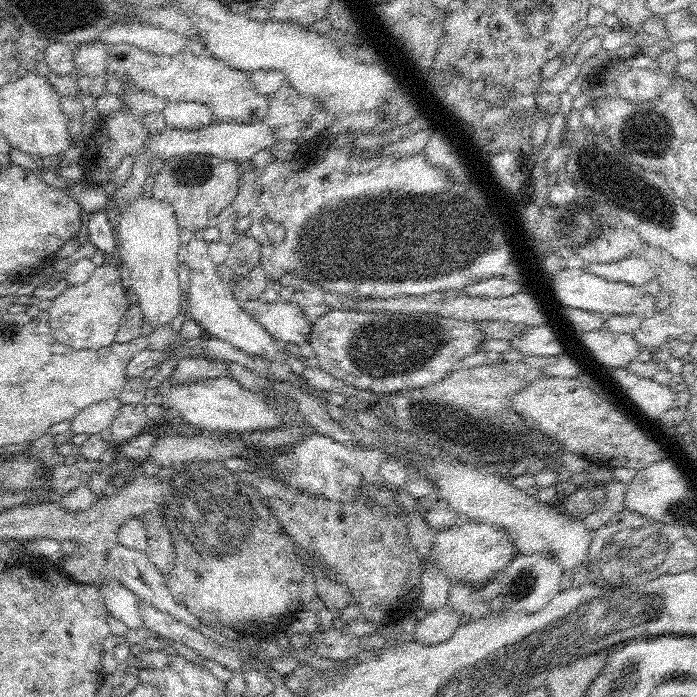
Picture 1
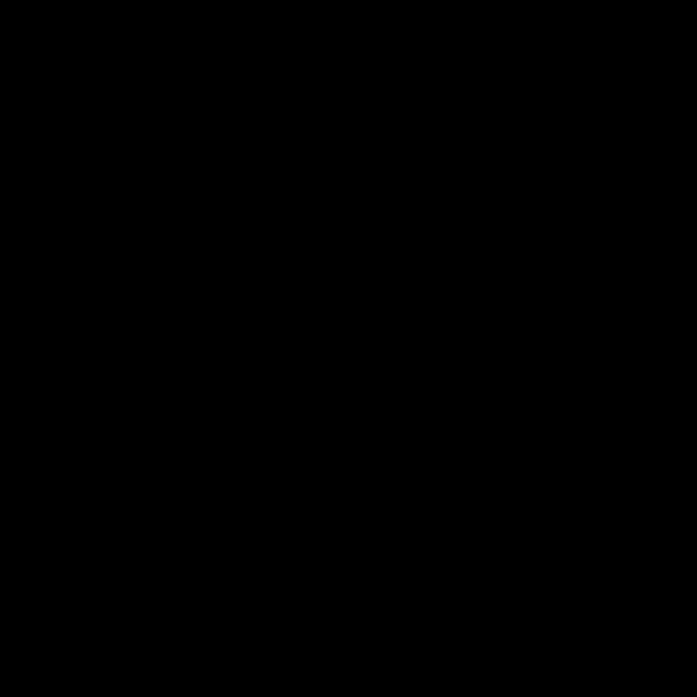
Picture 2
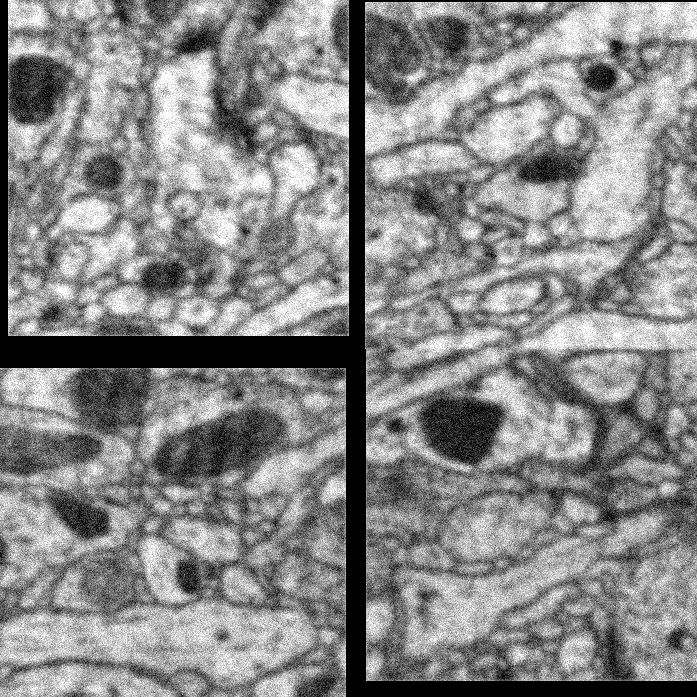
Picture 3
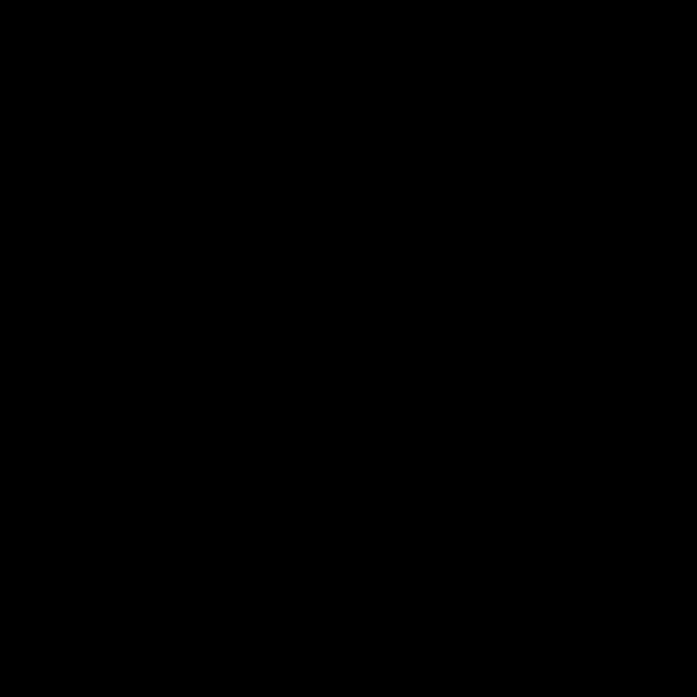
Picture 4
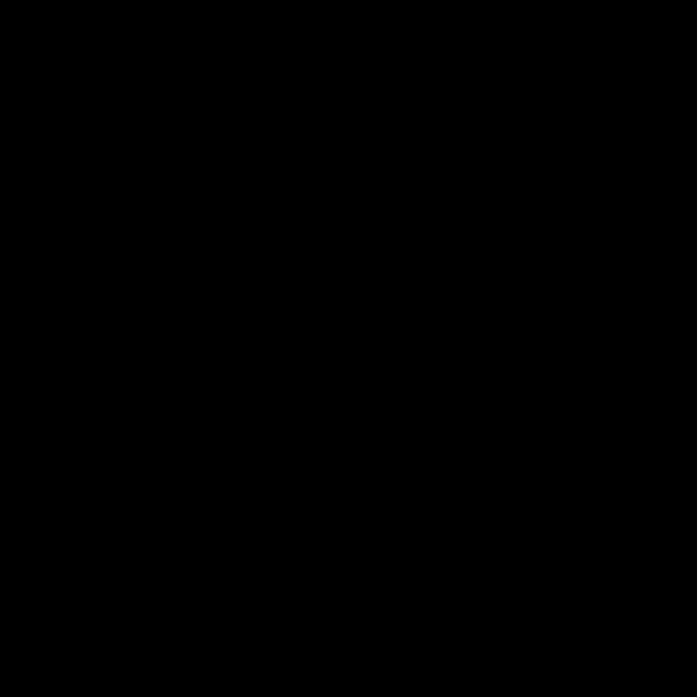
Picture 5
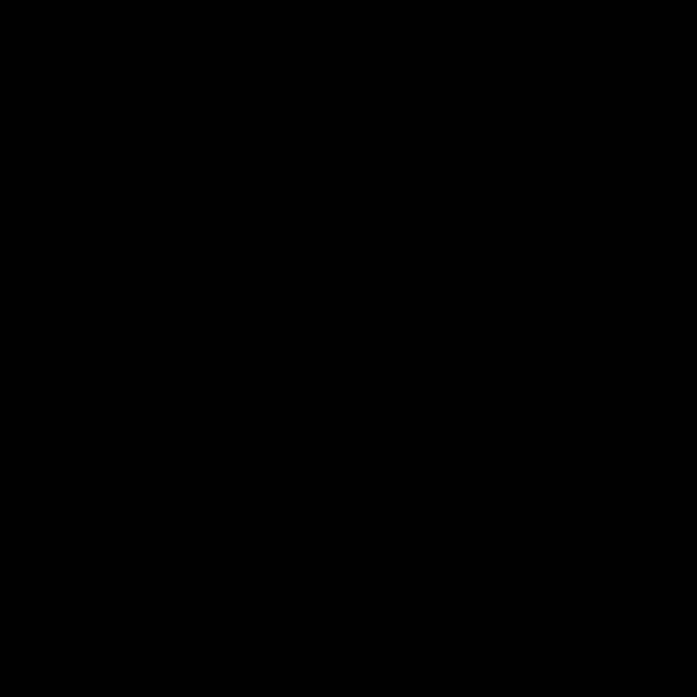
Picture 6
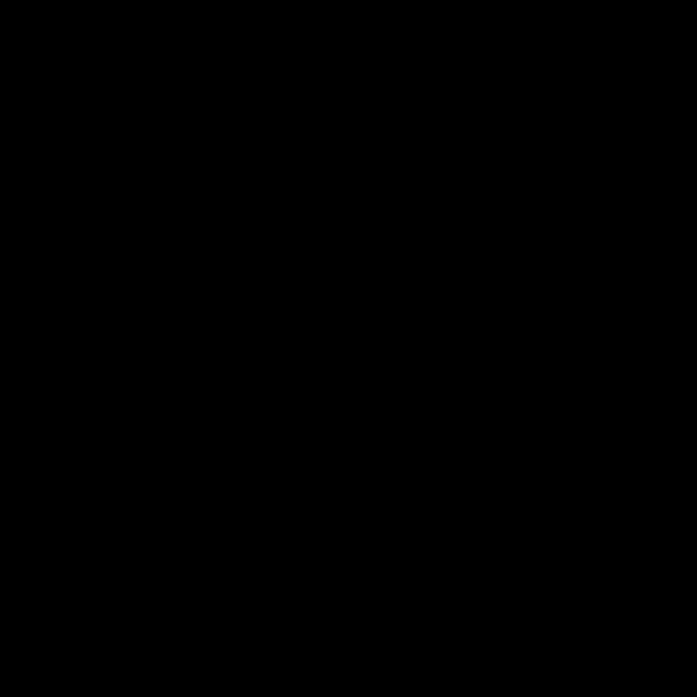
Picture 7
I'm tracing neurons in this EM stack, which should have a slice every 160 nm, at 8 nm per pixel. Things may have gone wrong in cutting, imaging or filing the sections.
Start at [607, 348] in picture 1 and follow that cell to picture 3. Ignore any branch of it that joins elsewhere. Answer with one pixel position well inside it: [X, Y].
[126, 301]

